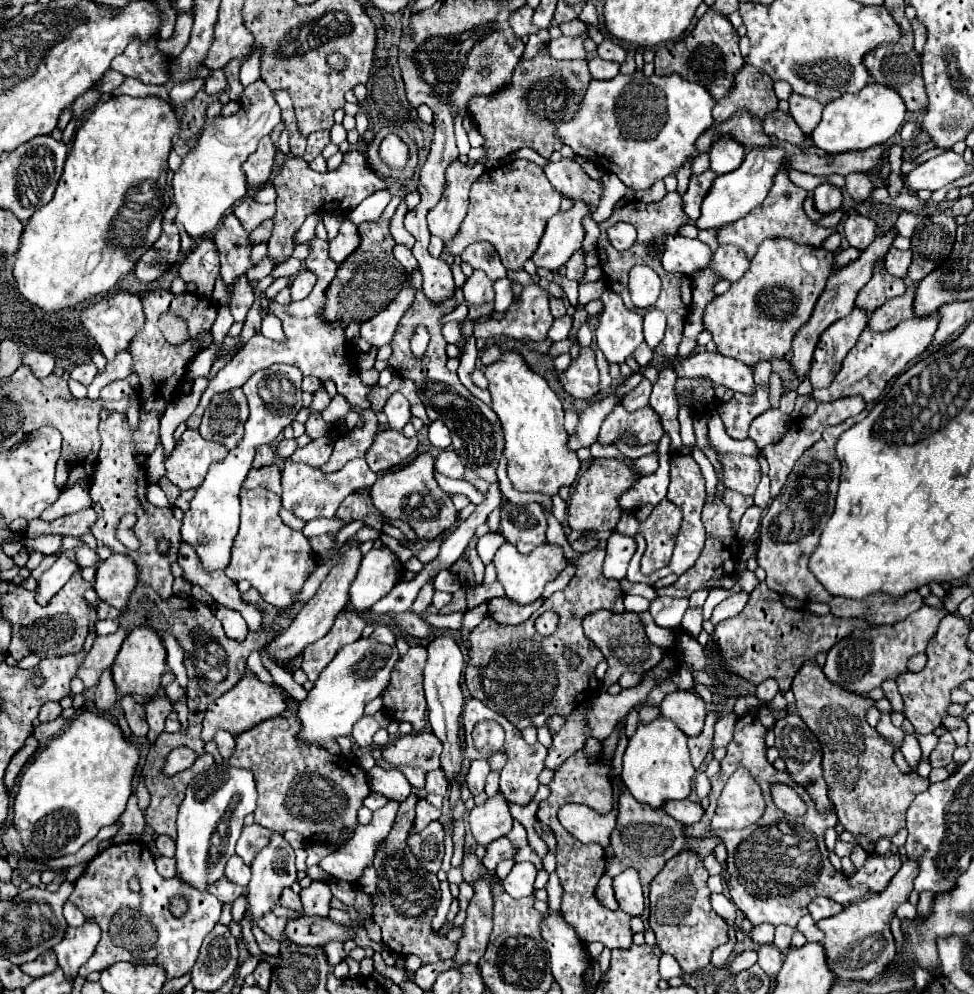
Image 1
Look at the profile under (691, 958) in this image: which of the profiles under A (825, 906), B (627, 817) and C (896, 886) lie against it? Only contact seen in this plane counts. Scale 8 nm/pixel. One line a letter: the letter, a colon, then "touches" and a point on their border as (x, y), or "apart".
A: apart
B: touches (673, 857)
C: apart

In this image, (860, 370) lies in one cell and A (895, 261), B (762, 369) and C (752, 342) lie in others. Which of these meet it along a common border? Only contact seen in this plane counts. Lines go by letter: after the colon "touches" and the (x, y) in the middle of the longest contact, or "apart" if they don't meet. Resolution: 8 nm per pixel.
A: apart
B: apart
C: apart

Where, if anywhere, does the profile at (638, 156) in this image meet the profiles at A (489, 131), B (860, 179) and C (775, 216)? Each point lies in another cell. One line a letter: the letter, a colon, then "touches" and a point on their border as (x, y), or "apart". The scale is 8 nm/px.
A: touches (570, 116)
B: apart
C: apart

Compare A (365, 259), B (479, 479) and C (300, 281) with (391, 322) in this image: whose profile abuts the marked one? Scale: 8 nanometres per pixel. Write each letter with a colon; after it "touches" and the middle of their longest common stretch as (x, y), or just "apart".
A: touches (386, 306)
B: touches (406, 310)
C: apart

